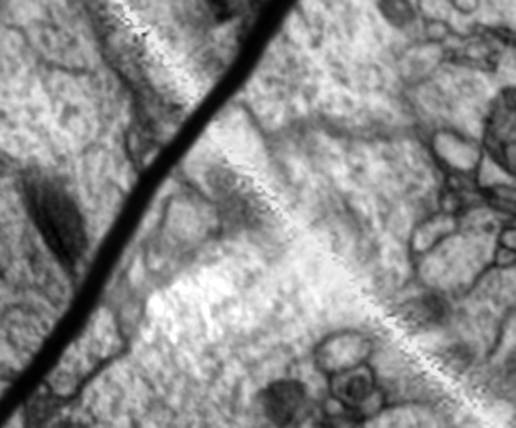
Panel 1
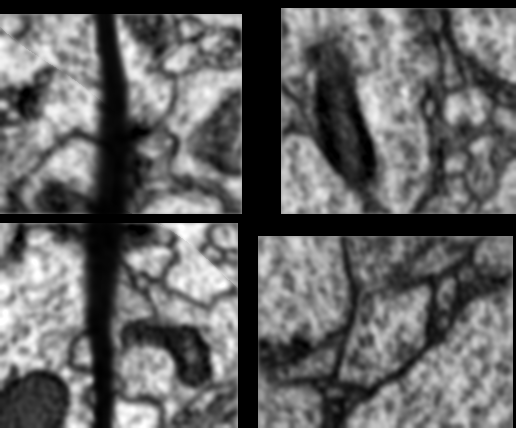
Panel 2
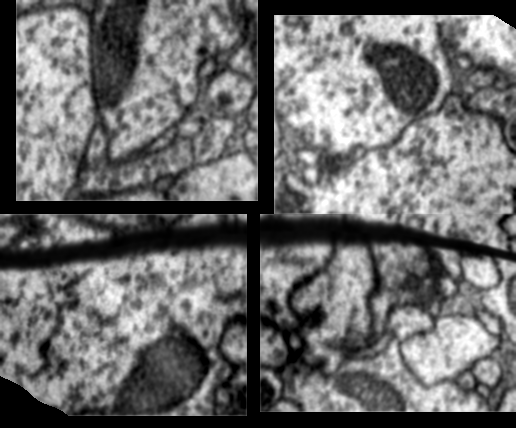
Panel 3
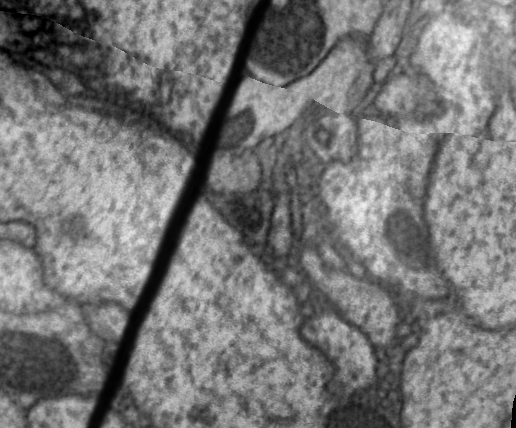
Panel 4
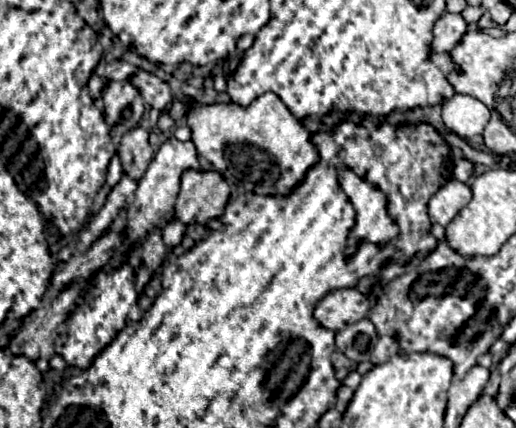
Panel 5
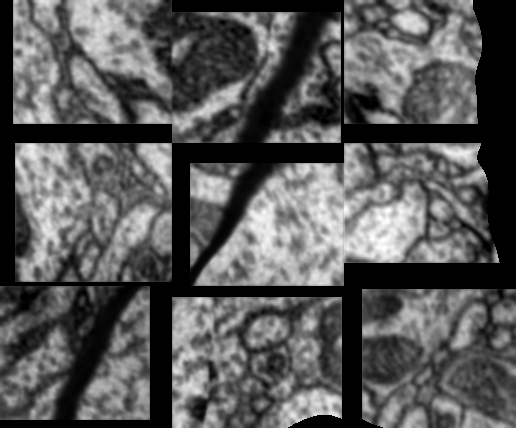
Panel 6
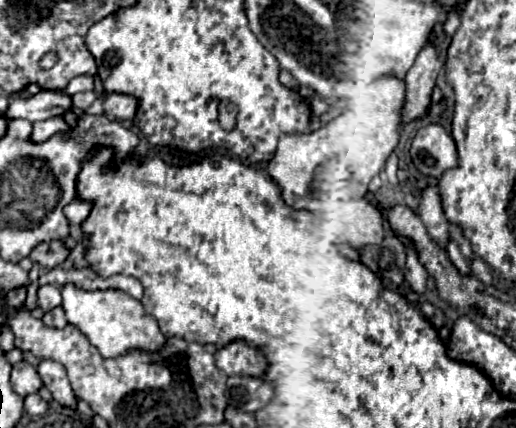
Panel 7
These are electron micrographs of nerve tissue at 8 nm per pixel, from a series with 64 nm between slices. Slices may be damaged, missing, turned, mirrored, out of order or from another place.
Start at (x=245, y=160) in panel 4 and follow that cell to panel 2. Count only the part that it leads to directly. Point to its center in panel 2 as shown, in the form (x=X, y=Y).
(x=500, y=253)

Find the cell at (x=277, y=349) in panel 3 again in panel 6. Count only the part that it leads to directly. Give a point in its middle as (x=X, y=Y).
(x=265, y=330)

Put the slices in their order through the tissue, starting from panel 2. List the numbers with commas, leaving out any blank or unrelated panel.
2, 3, 5, 1, 6, 7, 4

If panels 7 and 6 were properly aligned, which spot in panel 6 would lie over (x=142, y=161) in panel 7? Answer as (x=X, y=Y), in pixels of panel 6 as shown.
(x=321, y=110)

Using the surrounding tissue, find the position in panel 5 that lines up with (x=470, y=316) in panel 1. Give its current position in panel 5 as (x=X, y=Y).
(x=493, y=285)

